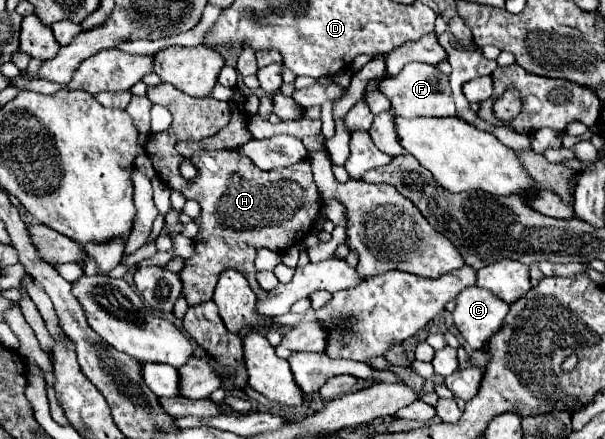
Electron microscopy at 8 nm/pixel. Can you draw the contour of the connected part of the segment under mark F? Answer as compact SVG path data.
M411 62L405 66L397 76L389 76L381 82L379 90L391 100L393 112L403 118L417 118L417 116L453 116L455 104L449 88L449 76L437 72L429 64Z

